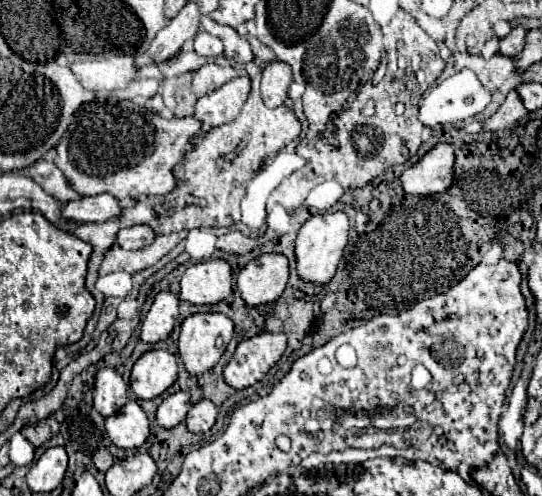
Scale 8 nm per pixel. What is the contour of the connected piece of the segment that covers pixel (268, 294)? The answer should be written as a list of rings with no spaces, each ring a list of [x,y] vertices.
[[[260,254],[238,274],[236,286],[246,304],[258,306],[280,298],[288,284],[288,258],[284,254]]]

